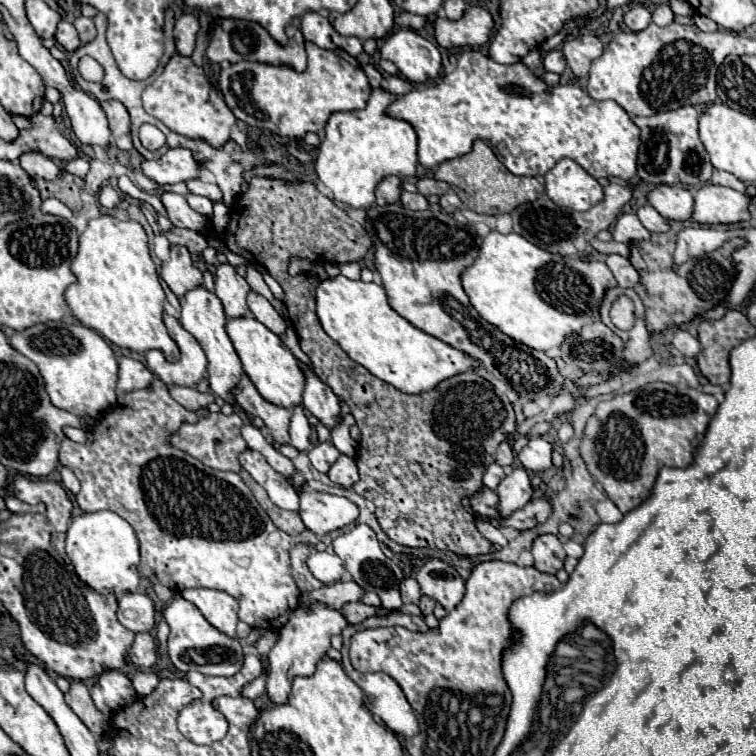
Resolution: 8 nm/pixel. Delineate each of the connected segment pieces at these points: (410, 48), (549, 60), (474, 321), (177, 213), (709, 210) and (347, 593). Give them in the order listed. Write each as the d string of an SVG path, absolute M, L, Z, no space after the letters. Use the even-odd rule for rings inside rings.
M404 28L390 32L382 40L380 54L382 58L392 60L398 66L400 74L414 84L434 80L442 66L438 48L418 32Z
M558 48L546 52L542 62L544 62L544 68L546 68L546 70L556 72L556 74L562 74L564 68L566 68L566 58L564 58L564 54L562 54Z
M400 204L370 206L366 210L366 232L376 248L376 270L382 276L382 286L388 294L390 306L418 330L462 350L484 366L488 374L504 382L524 400L554 398L566 384L556 362L542 350L530 350L522 342L502 334L490 326L470 306L462 290L462 270L474 264L482 238L468 224L458 222L448 212L414 212Z
M164 192L162 194L162 204L168 210L168 218L176 228L188 228L194 232L202 232L204 226L208 226L208 218L204 214L198 214L192 210L186 202L184 196L174 194L174 192Z
M706 184L694 192L692 220L700 224L734 224L750 218L750 198L718 184Z
M348 580L348 582L334 582L330 586L322 586L320 590L314 590L314 592L304 592L300 602L312 602L312 600L318 600L318 602L324 602L328 604L330 608L336 608L340 610L344 604L348 602L354 602L354 600L362 600L364 598L364 590L362 586L358 586L354 580Z

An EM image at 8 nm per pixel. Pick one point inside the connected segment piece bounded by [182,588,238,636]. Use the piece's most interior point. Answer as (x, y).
(220, 609)

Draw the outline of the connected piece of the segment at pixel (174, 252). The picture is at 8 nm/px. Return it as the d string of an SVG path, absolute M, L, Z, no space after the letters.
M186 246L170 248L170 260L162 262L160 276L180 300L188 290L202 284L202 272L192 264L192 258Z

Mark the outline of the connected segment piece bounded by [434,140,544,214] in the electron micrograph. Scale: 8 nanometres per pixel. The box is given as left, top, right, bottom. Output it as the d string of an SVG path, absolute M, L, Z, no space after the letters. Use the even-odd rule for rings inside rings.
M478 140L476 148L460 158L442 162L436 172L434 178L436 180L444 180L450 186L456 186L464 192L456 192L460 196L460 200L474 212L480 214L508 214L512 212L516 206L524 204L524 202L532 202L536 200L542 192L544 192L544 184L538 178L526 178L526 176L512 176L510 172L502 172L504 166L500 164L500 160L494 156L494 152L490 150L488 144L484 144L482 140Z

